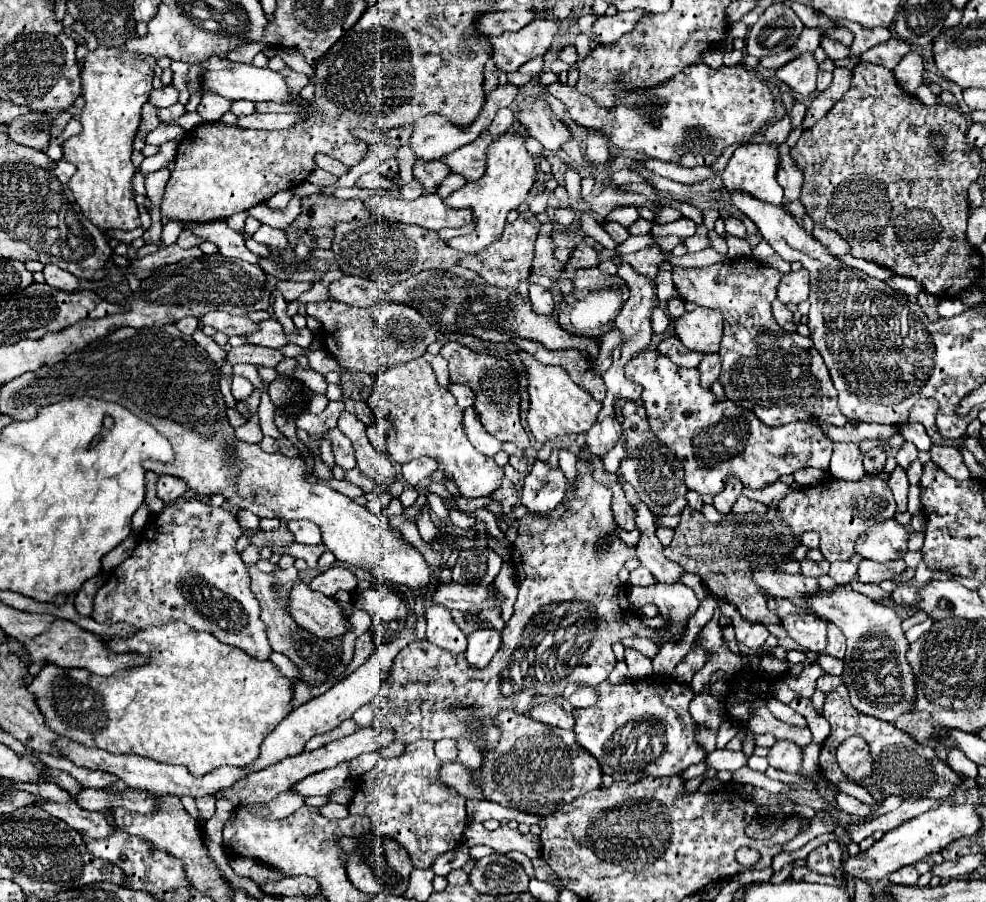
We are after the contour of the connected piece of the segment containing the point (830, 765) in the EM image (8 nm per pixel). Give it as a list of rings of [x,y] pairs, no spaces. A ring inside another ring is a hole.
[[[840,685],[838,689],[834,689],[832,693],[826,695],[822,715],[830,721],[832,733],[822,743],[820,769],[822,769],[822,775],[832,783],[848,781],[848,777],[844,777],[844,773],[840,773],[840,767],[836,765],[836,749],[844,739],[848,739],[852,735],[860,735],[870,745],[874,765],[872,765],[872,777],[868,777],[868,781],[864,781],[864,789],[868,789],[868,793],[878,801],[882,801],[882,797],[880,797],[880,793],[876,793],[876,789],[884,789],[884,799],[892,797],[892,795],[902,797],[906,801],[920,801],[920,799],[928,799],[928,797],[944,799],[944,797],[950,797],[968,779],[966,775],[950,769],[946,761],[940,761],[936,757],[934,749],[916,743],[906,731],[898,729],[894,723],[880,721],[876,717],[858,713],[850,703],[848,691],[844,685]]]

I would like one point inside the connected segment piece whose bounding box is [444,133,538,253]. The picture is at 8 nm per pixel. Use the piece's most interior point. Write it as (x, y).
(511, 172)

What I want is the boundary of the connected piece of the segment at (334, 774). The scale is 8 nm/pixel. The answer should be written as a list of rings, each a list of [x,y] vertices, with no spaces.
[[[340,763],[332,769],[324,769],[316,775],[306,777],[304,781],[300,781],[294,789],[308,797],[308,795],[330,795],[336,789],[340,789],[350,777],[350,763]]]

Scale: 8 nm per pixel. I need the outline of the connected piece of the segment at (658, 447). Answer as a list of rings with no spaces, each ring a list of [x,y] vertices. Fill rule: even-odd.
[[[636,403],[626,405],[624,415],[624,433],[628,439],[626,457],[620,463],[622,477],[636,489],[640,499],[648,505],[654,515],[680,515],[686,507],[686,485],[684,485],[684,471],[676,461],[674,453],[666,449],[650,431],[644,407]]]

